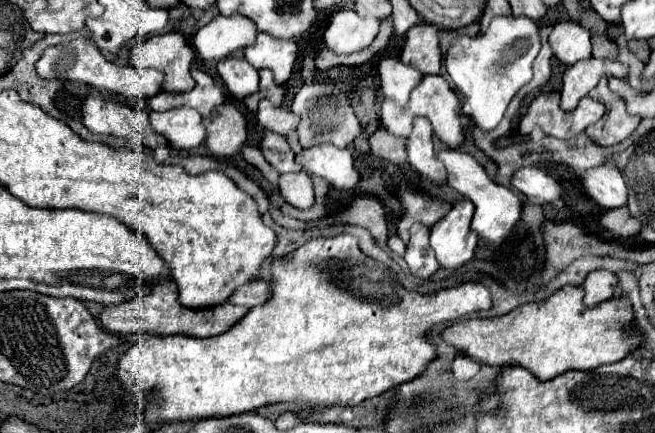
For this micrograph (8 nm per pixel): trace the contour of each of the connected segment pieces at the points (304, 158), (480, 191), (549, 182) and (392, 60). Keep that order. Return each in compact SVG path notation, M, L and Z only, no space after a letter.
M320 143L316 147L302 149L296 161L304 171L324 177L336 189L348 191L358 183L358 171L354 169L354 159L348 149L332 147L332 143Z
M446 149L438 153L438 159L446 165L448 171L448 185L452 189L456 189L462 197L468 197L476 211L474 211L474 219L472 219L472 231L476 231L480 237L484 237L486 241L490 241L492 245L502 245L506 241L506 237L512 233L514 225L520 221L522 215L522 197L516 191L508 191L508 187L502 187L498 183L494 183L482 165L478 165L478 161L468 155L462 153L460 149Z
M520 167L512 175L512 187L526 195L528 201L538 205L552 203L564 195L560 183L556 183L546 171L538 167Z
M386 57L380 61L380 93L384 97L396 99L398 105L406 105L410 91L420 83L424 75L414 67L408 67L396 57Z

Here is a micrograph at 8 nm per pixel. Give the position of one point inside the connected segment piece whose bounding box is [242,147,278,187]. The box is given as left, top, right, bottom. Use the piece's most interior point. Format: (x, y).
(253, 155)

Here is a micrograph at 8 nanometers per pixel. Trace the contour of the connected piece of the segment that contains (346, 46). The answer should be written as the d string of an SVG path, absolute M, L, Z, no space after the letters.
M352 9L336 11L328 17L328 23L324 25L322 39L326 47L334 49L336 53L350 53L364 49L372 43L380 27L378 19L372 17L360 17Z

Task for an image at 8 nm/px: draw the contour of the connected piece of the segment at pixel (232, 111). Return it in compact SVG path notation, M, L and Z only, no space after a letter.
M222 103L206 123L206 145L212 155L228 157L240 151L246 141L246 119L232 105Z

